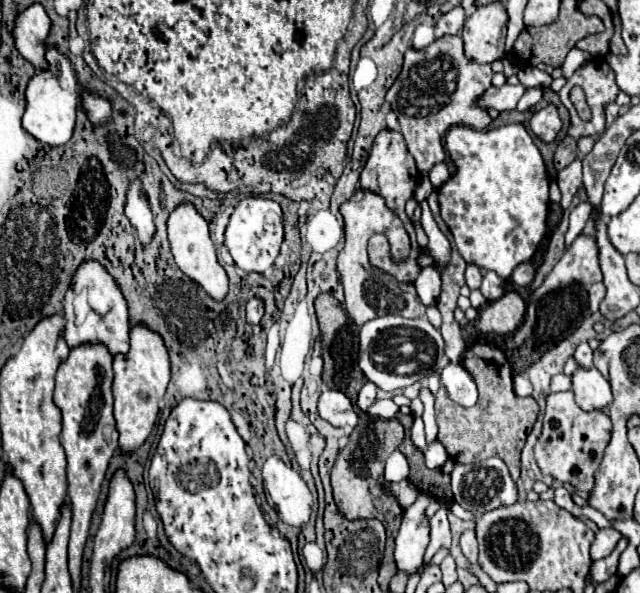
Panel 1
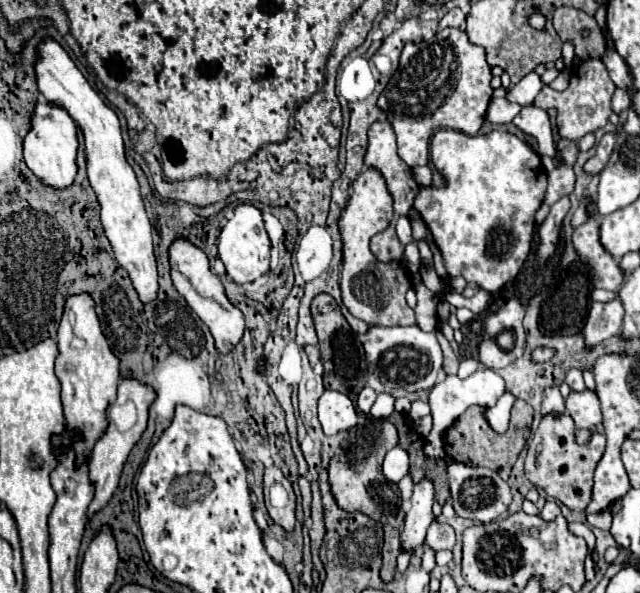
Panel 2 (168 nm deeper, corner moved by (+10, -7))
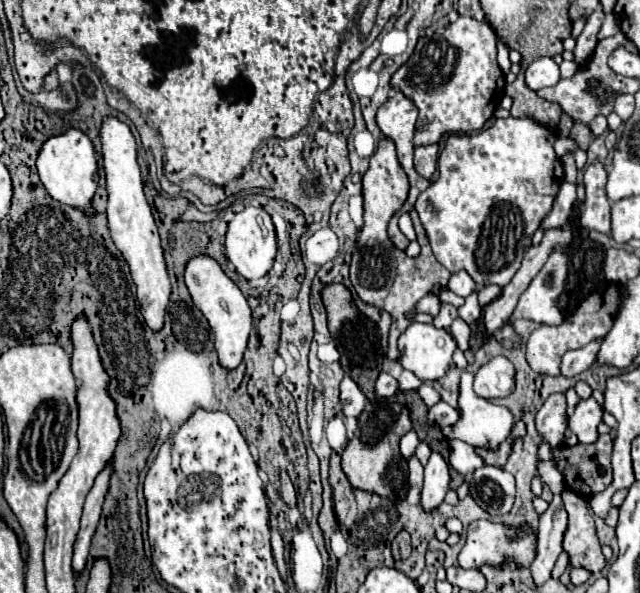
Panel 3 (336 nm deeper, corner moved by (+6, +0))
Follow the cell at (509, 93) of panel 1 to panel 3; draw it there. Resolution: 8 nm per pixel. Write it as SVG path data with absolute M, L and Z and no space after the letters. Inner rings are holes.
M540 57L526 69L526 85L534 91L542 87L552 87L558 81L560 81L558 65L550 57Z

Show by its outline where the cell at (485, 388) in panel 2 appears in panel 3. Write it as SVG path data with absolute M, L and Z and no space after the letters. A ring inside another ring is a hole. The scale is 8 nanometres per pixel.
M506 357L490 359L476 371L474 389L484 399L508 397L514 389L514 365Z

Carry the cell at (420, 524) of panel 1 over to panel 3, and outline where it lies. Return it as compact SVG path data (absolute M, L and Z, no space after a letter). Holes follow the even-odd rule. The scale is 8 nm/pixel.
M432 453L424 467L424 489L422 489L422 499L420 499L422 509L426 513L438 509L448 489L450 489L448 463L438 453Z

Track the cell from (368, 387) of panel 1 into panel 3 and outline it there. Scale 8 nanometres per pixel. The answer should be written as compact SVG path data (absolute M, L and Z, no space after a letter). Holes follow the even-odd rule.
M380 373L374 385L374 391L378 397L392 397L396 393L396 379L388 373Z

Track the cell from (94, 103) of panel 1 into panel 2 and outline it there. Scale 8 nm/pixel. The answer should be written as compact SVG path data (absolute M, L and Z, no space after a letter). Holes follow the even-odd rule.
M52 38L42 42L38 48L42 60L36 64L38 88L40 92L60 108L64 108L70 118L82 128L86 142L86 158L88 158L88 180L96 192L100 202L100 220L104 226L104 234L110 240L116 262L128 272L140 300L144 304L156 300L158 294L158 272L152 244L152 224L146 216L144 202L140 196L140 186L132 166L126 160L124 140L120 132L120 120L116 112L104 104L104 100L94 92L88 80L82 76L74 60L66 54L66 50L56 44Z

